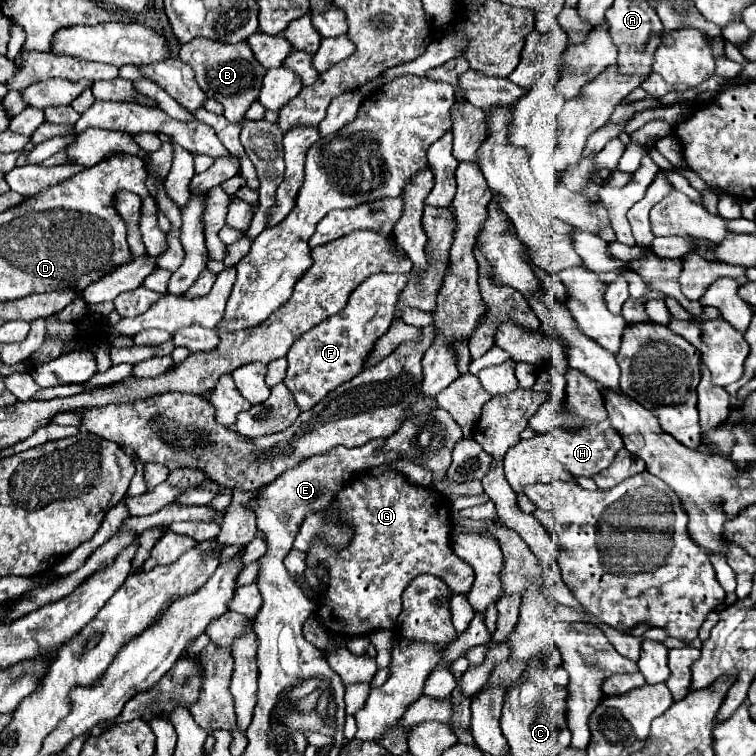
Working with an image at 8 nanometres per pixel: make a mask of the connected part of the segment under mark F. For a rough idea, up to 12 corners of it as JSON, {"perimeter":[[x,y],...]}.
{"perimeter":[[405,274],[369,276],[287,352],[285,386],[311,410],[363,370]]}

